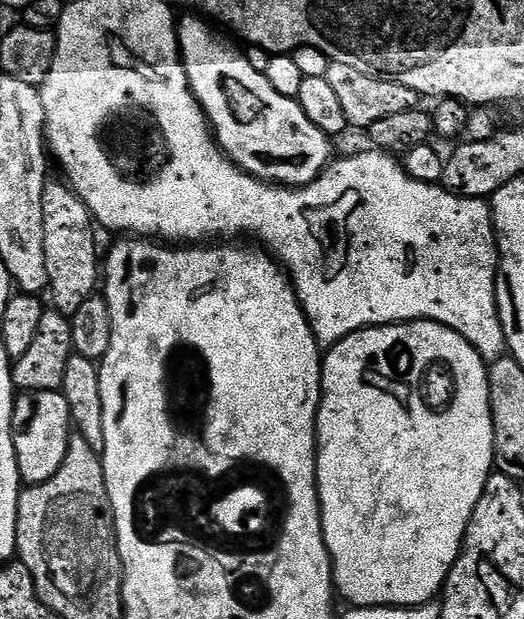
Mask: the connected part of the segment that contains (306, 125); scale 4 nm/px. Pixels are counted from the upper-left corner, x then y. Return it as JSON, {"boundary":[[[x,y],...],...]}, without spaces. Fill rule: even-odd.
{"boundary":[[[205,17],[181,19],[178,22],[178,53],[182,55],[184,72],[188,76],[190,91],[196,96],[206,121],[210,123],[212,137],[218,143],[218,149],[234,163],[235,166],[259,178],[262,182],[273,182],[276,186],[307,186],[321,176],[332,161],[330,155],[331,135],[320,132],[308,116],[304,116],[304,108],[300,108],[297,98],[280,96],[264,74],[256,72],[252,64],[248,64],[245,53],[237,50],[221,29],[213,30]]]}

